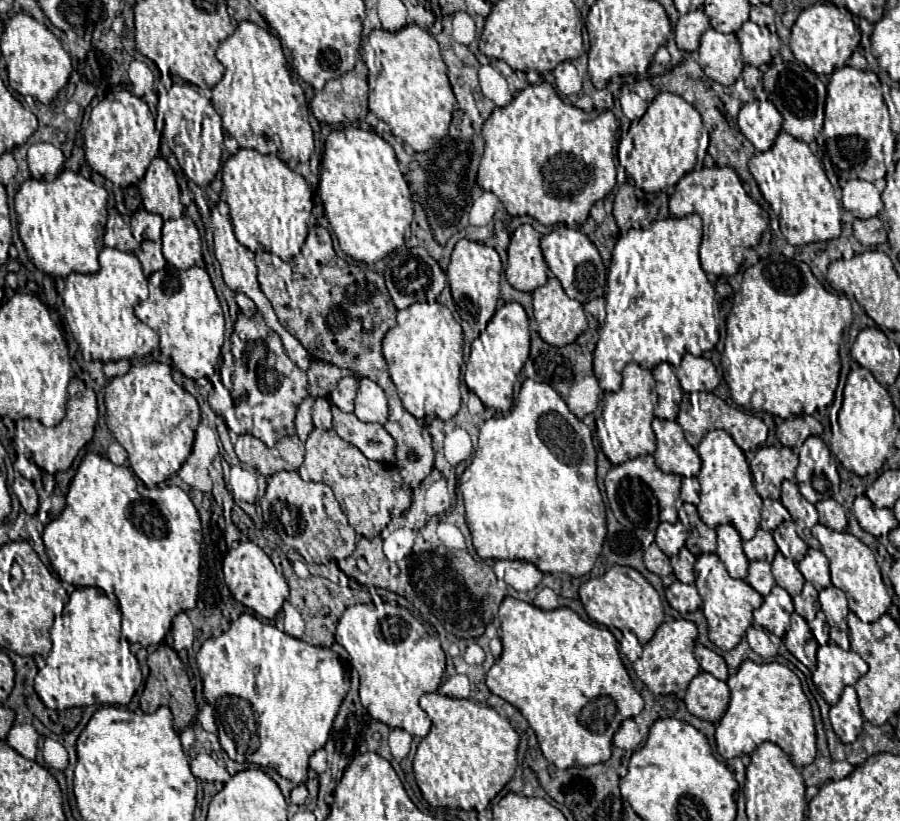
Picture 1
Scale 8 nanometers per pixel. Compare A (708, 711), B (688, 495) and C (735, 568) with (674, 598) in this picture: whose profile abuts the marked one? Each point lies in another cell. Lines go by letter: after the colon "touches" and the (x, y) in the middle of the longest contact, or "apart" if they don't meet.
A: apart
B: apart
C: apart

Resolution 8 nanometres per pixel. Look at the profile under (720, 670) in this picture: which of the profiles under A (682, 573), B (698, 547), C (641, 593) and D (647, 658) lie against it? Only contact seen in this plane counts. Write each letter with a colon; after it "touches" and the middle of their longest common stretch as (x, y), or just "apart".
A: apart
B: apart
C: apart
D: touches (695, 657)

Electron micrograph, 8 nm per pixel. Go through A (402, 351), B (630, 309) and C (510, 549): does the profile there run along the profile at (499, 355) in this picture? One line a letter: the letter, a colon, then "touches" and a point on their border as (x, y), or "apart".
A: touches (462, 367)
B: apart
C: touches (507, 411)

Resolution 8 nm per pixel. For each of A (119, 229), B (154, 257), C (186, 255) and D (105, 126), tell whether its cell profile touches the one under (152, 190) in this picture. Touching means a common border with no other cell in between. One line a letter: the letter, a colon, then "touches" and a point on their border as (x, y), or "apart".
A: apart
B: apart
C: touches (174, 218)
D: touches (147, 168)

